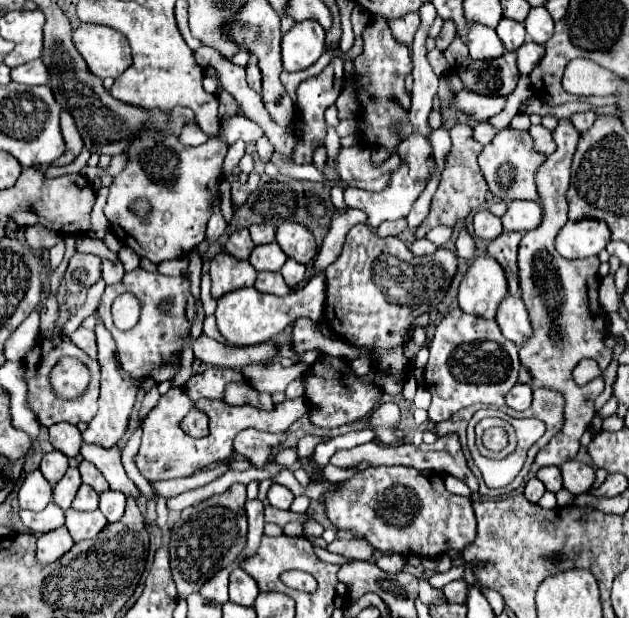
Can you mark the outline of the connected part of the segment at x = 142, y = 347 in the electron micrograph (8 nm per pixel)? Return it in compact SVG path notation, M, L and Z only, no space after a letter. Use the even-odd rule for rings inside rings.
M138 267L130 273L126 273L120 283L106 287L104 299L100 301L98 315L116 341L118 361L120 361L122 369L128 371L132 377L150 377L152 369L160 367L162 363L180 359L178 337L182 333L188 333L192 327L192 321L194 321L194 297L190 293L190 281L186 275L166 277L166 275L160 275L158 271L148 273ZM122 293L132 293L140 301L140 321L130 331L120 331L110 319L110 305ZM166 301L170 303L170 309L160 311L160 305Z

